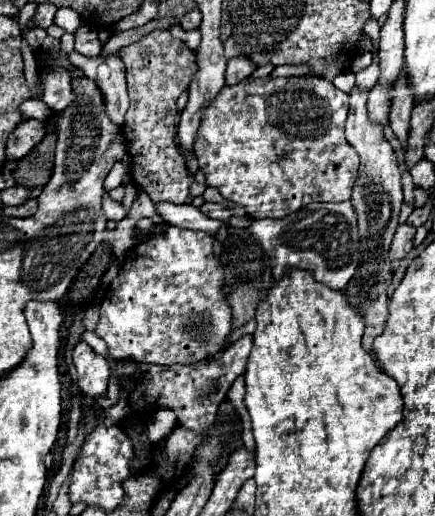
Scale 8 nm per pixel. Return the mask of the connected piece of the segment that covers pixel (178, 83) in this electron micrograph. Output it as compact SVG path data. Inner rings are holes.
M154 29L140 41L120 49L120 57L126 65L130 95L124 135L128 141L128 151L136 165L132 167L132 175L154 203L186 203L190 201L188 187L194 177L190 177L188 169L184 167L184 157L174 143L178 123L176 99L188 89L192 75L198 71L196 57L180 39L174 39L166 29Z

